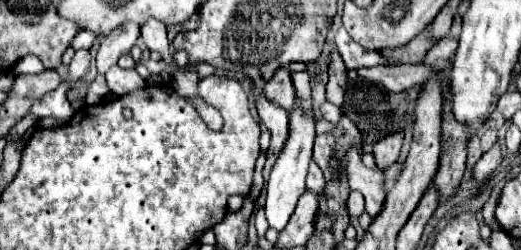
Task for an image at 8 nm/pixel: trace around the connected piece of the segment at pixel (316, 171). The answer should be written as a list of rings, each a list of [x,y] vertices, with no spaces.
[[[312,162],[310,164],[310,170],[308,170],[308,178],[306,178],[306,188],[312,190],[312,192],[324,192],[326,188],[326,178],[322,176],[322,170]]]

